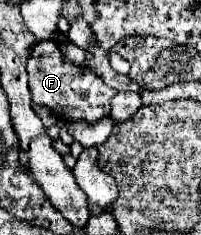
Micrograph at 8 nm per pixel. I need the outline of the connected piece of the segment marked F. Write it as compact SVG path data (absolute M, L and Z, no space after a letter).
M41 41L31 51L31 57L27 61L27 73L29 73L29 89L31 89L31 101L35 105L45 105L53 113L57 113L63 121L87 121L95 123L109 115L111 111L111 99L117 93L115 89L107 87L99 77L95 77L87 67L77 67L71 63L65 63L59 51L59 45L55 41Z

